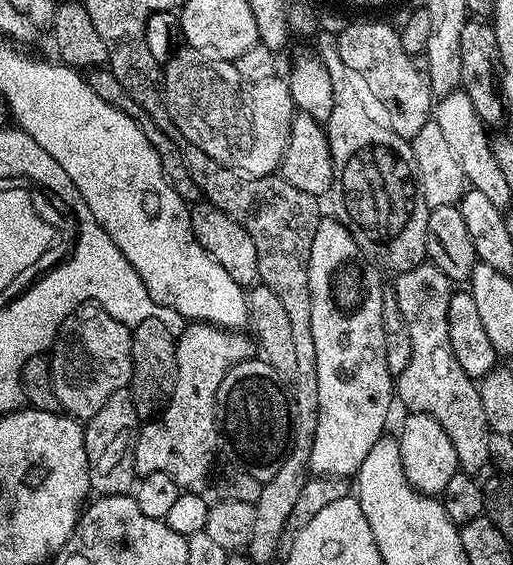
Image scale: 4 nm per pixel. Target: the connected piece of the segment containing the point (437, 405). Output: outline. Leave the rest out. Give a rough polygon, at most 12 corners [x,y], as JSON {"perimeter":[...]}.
{"perimeter":[[395,276],[410,365],[394,395],[446,429],[477,473],[493,436],[477,380],[450,349],[453,280]]}

